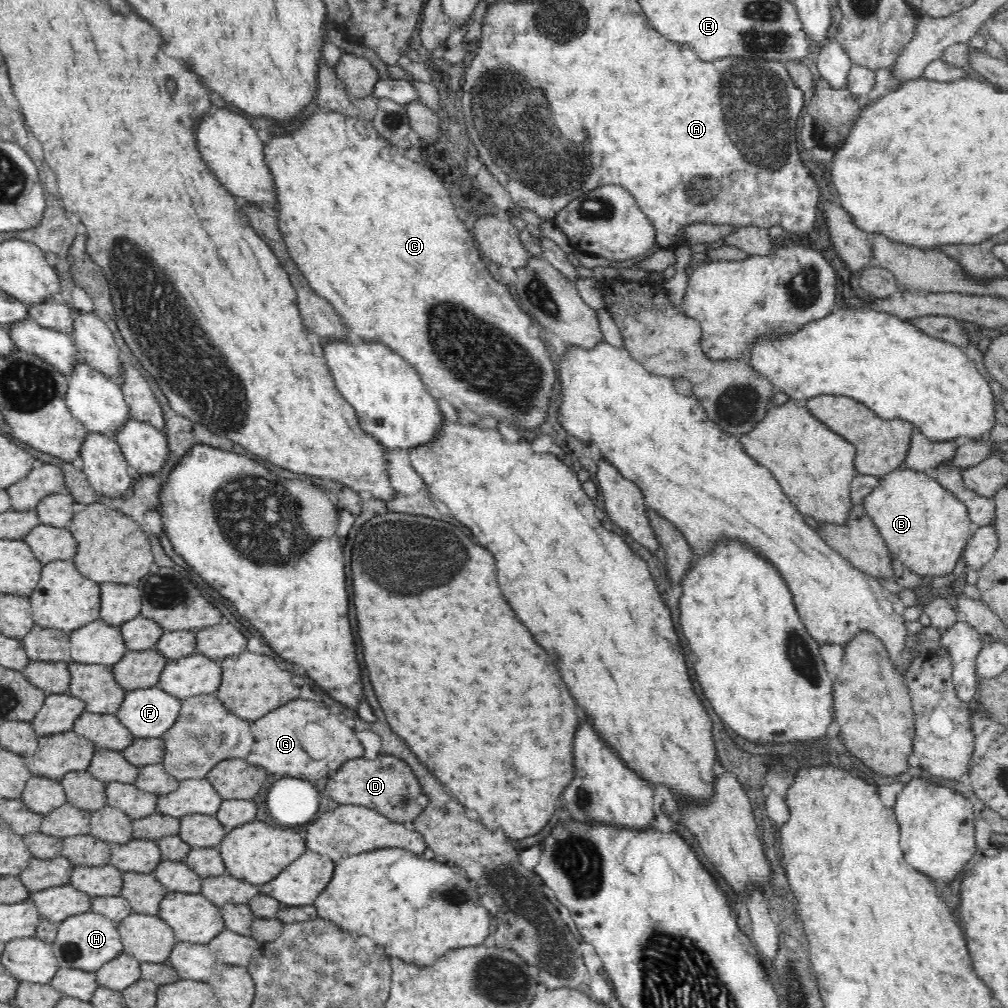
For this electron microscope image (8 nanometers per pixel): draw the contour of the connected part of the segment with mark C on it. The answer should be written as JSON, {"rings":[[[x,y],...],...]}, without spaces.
{"rings":[[[319,111],[308,116],[298,130],[286,134],[274,134],[263,146],[265,161],[273,174],[273,181],[277,195],[278,216],[276,224],[285,241],[288,256],[294,260],[302,274],[308,279],[310,286],[324,297],[333,307],[339,320],[344,320],[352,333],[357,334],[365,344],[382,344],[390,348],[412,365],[425,384],[427,391],[437,400],[444,400],[454,406],[456,410],[470,410],[478,416],[492,416],[496,420],[506,420],[516,428],[538,428],[548,416],[552,388],[556,384],[556,370],[552,360],[548,358],[546,346],[540,338],[530,336],[532,328],[531,316],[528,316],[522,307],[516,306],[512,300],[514,296],[511,286],[500,283],[493,277],[484,259],[482,252],[476,250],[475,237],[468,232],[456,212],[452,202],[451,192],[445,182],[425,164],[414,162],[405,156],[401,147],[389,143],[375,129],[372,122],[361,117],[349,118],[338,112]]]}

